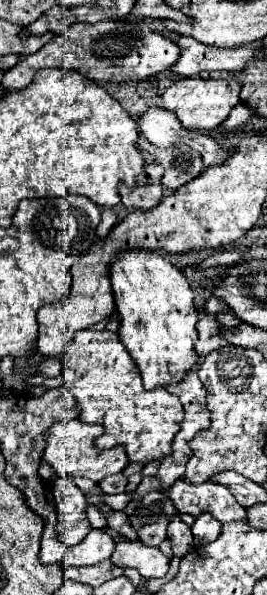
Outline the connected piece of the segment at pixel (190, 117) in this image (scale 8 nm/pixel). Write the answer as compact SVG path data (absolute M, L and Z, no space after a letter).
M198 77L178 79L162 95L162 107L172 111L184 129L188 131L214 131L230 113L230 109L240 103L236 81L204 81Z

